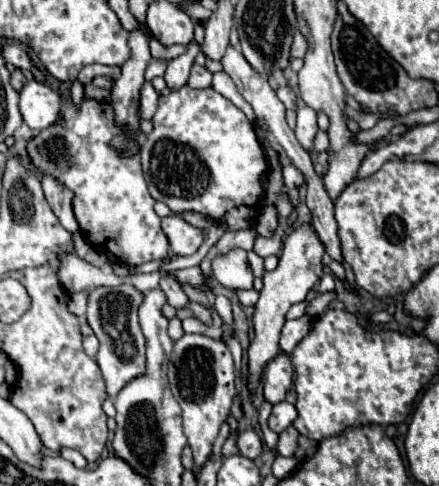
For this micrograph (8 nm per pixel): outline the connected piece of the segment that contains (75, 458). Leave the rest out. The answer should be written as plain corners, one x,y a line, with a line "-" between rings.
64,447
62,451
60,451
60,457
64,457
66,461
70,461
72,465
76,465
76,467
80,467
80,469
84,469
88,463
86,463
86,459
76,451
76,449
68,449
68,447

